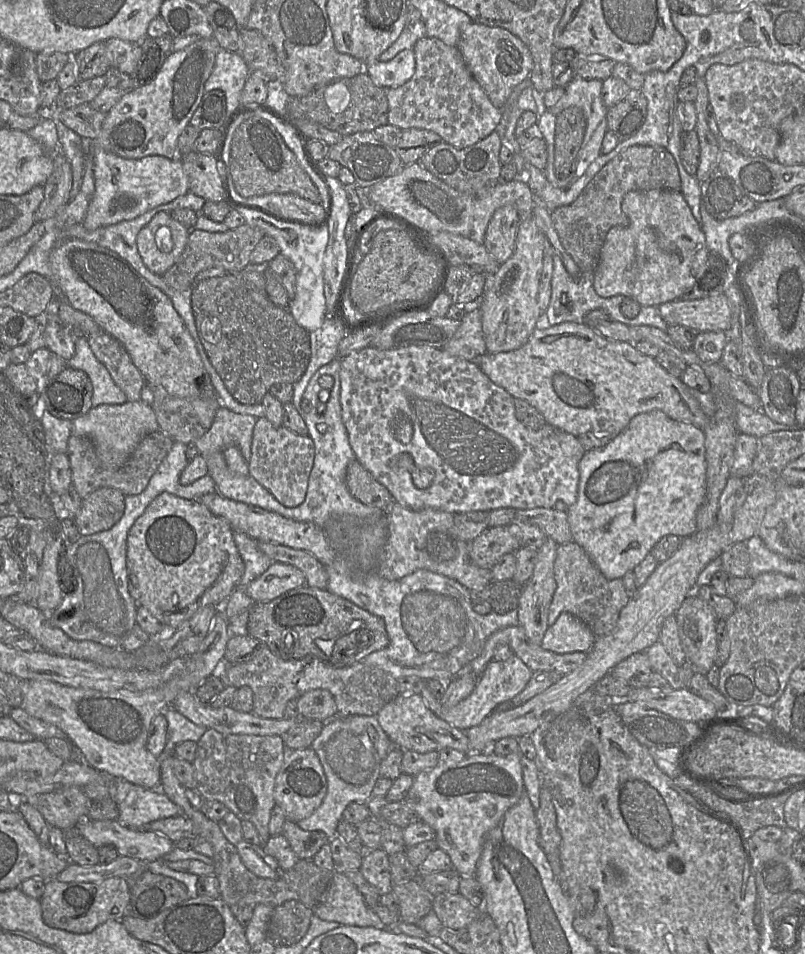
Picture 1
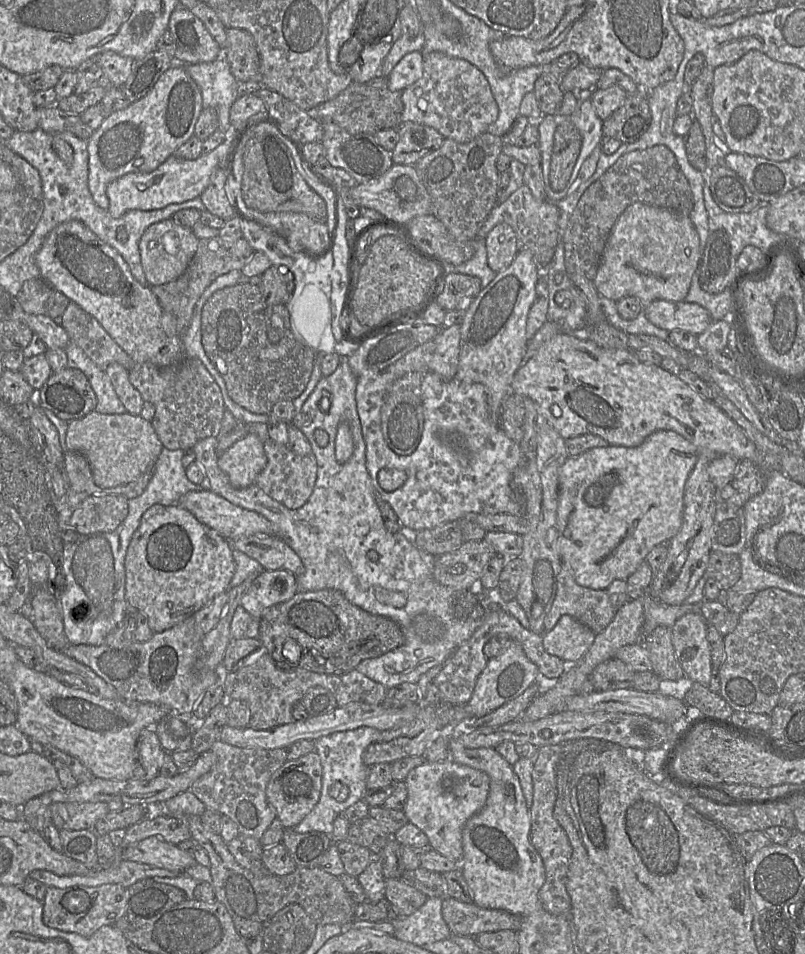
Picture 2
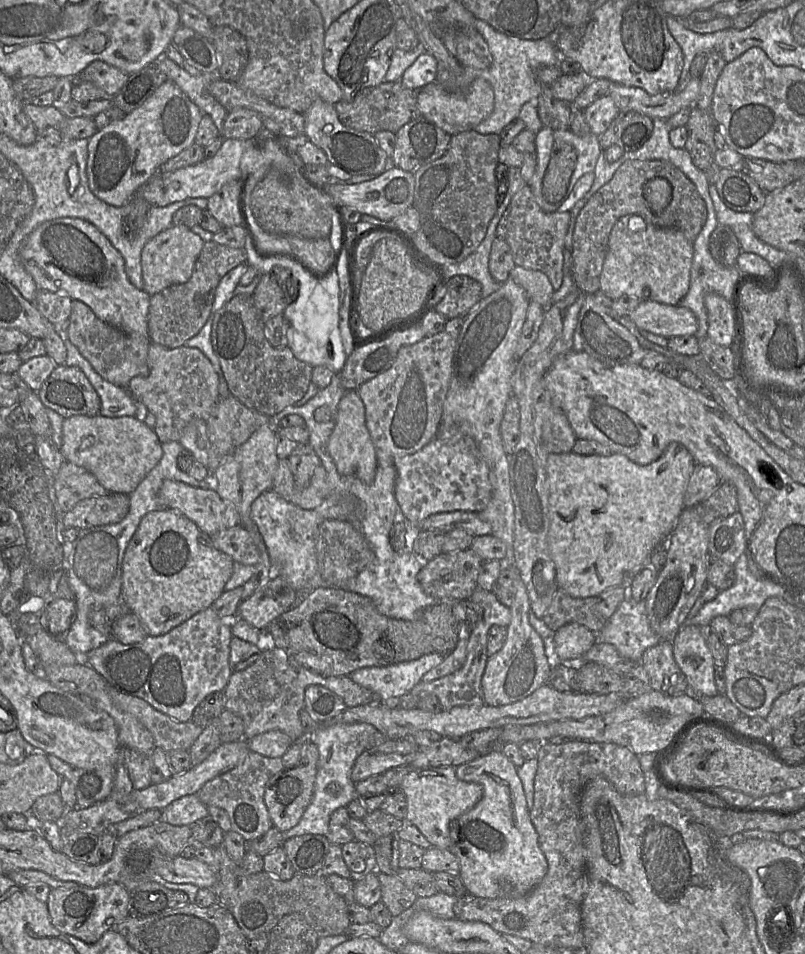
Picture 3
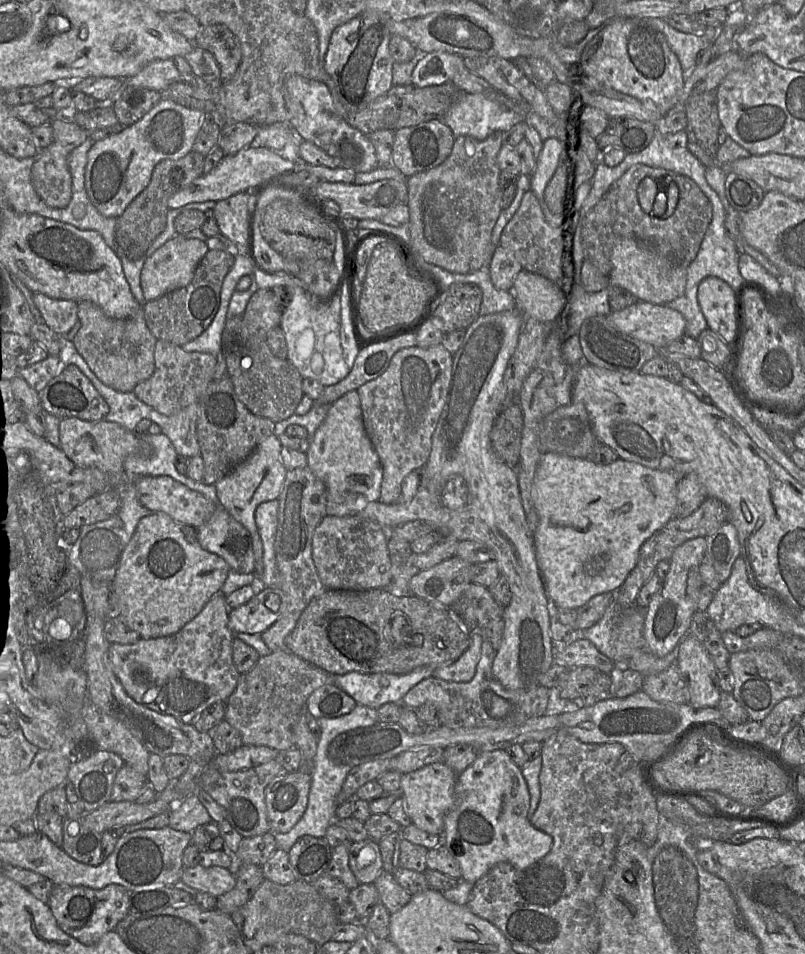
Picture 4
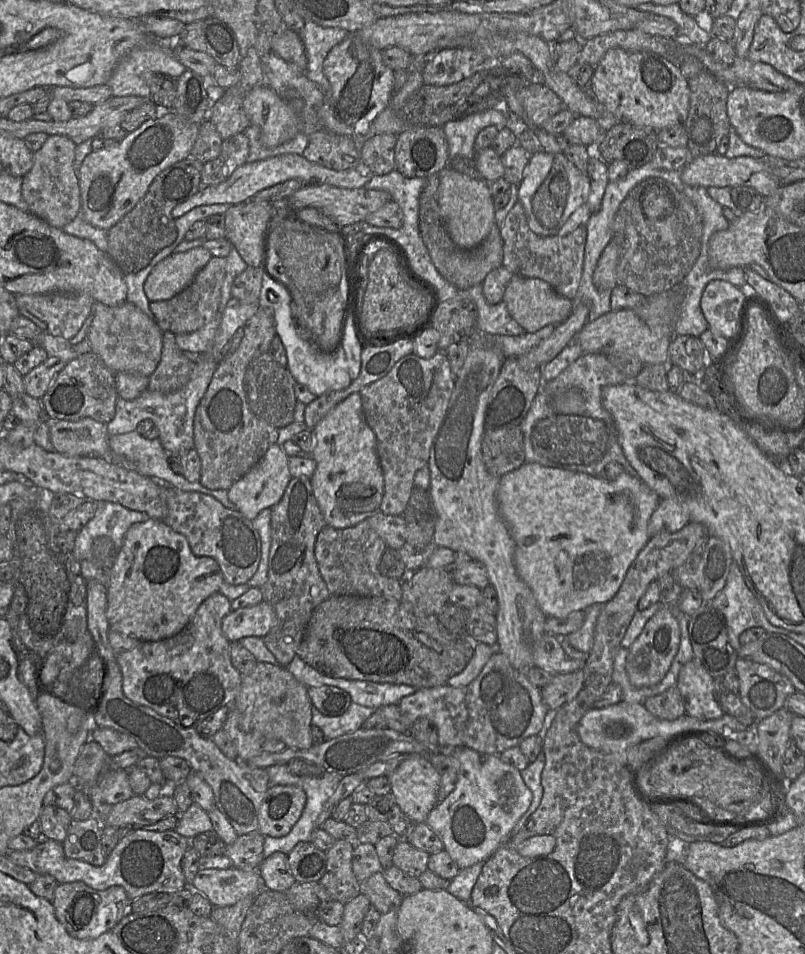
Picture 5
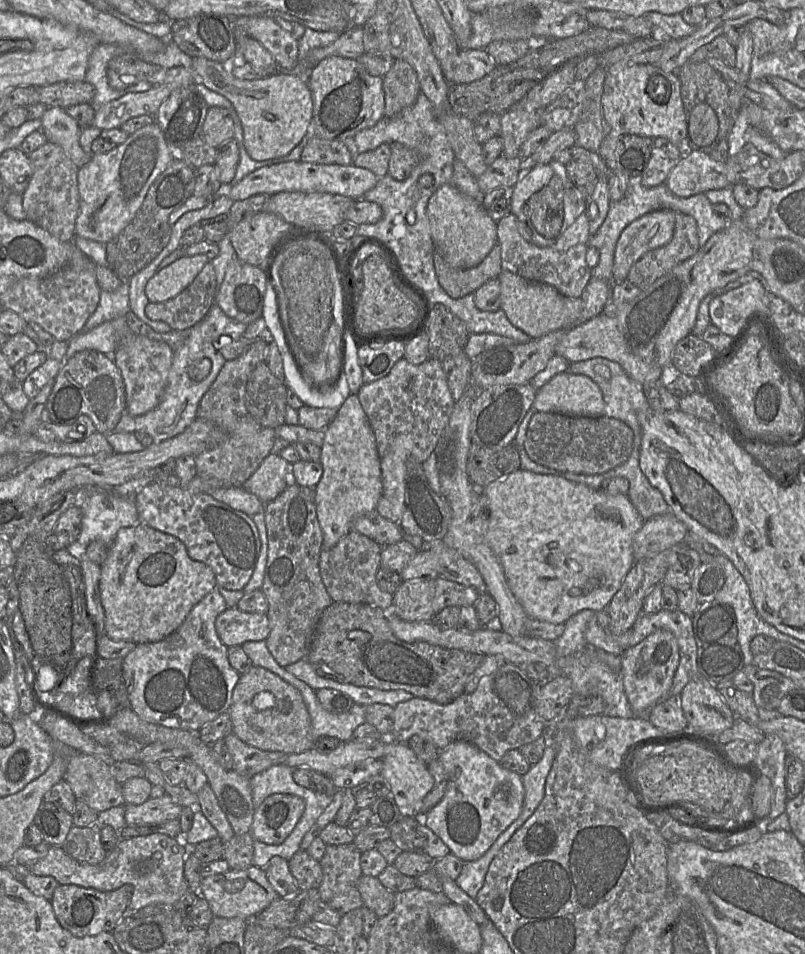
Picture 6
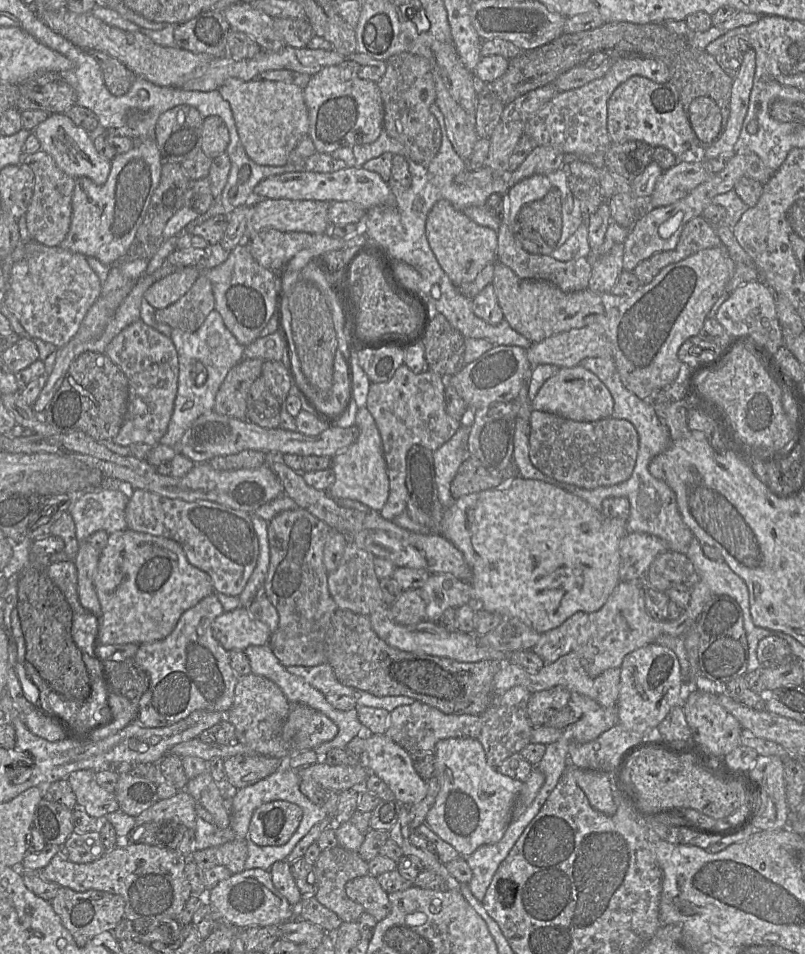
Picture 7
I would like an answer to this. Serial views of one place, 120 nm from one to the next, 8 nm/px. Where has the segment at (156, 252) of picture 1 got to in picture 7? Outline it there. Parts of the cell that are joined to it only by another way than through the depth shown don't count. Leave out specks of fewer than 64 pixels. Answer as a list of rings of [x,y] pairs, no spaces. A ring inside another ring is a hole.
[[[186,266],[152,284],[143,298],[156,310],[164,309],[184,296],[197,280],[200,267]]]

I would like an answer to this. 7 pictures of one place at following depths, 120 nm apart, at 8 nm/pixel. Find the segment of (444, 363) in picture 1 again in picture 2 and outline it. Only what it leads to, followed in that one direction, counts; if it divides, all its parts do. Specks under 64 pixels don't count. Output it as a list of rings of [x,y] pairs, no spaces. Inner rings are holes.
[[[385,371],[364,373],[357,378],[355,400],[362,436],[366,445],[366,468],[378,498],[386,501],[396,513],[402,527],[418,532],[464,518],[468,513],[496,514],[514,512],[510,480],[521,460],[520,444],[510,439],[490,413],[483,384],[467,383],[456,378],[443,380],[433,372],[425,373],[421,382],[424,425],[420,442],[414,452],[400,455],[386,444],[381,431],[381,408],[391,387],[391,375]],[[383,468],[403,470],[407,479],[394,491],[383,489],[378,473]]]

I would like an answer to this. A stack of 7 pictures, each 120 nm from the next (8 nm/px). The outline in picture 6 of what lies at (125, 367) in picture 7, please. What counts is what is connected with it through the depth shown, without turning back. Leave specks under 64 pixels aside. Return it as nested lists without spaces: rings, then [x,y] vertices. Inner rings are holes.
[[[135,335],[121,344],[112,358],[119,369],[125,386],[126,410],[131,416],[143,415],[154,409],[162,400],[174,351],[164,342]]]

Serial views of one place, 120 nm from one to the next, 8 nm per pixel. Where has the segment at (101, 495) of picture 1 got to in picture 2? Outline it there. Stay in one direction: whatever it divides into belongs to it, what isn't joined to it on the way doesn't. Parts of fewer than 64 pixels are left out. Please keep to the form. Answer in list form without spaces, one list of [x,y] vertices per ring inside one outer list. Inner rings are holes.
[[[93,494],[68,511],[68,525],[80,535],[113,532],[128,511],[128,499],[122,495]]]

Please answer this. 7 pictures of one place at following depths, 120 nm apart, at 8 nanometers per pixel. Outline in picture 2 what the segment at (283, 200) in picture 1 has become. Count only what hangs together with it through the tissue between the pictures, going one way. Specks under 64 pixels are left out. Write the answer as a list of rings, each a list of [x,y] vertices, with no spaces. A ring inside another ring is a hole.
[[[242,196],[244,215],[257,221],[259,224],[272,230],[279,236],[285,238],[290,246],[297,247],[312,257],[321,257],[328,252],[330,244],[330,232],[327,223],[314,221],[306,214],[298,212],[266,212],[262,213],[245,207],[246,203]]]

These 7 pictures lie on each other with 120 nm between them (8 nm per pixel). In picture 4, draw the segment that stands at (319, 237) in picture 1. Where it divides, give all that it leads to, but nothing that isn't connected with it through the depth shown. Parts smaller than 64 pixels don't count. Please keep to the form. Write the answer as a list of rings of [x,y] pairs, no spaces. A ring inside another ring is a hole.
[[[255,268],[254,280],[258,289],[285,287],[290,293],[290,300],[283,308],[280,327],[287,344],[287,360],[304,378],[312,378],[324,387],[343,380],[350,369],[343,358],[340,342],[340,296],[321,299],[310,294],[294,276],[285,272],[267,274]]]

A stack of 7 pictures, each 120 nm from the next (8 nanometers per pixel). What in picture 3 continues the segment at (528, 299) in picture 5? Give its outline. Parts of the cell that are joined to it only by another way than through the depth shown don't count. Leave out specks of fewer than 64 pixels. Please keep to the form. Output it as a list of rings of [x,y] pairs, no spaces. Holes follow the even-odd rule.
[[[515,266],[510,278],[525,290],[530,301],[539,303],[543,308],[552,304],[554,289],[543,272]]]

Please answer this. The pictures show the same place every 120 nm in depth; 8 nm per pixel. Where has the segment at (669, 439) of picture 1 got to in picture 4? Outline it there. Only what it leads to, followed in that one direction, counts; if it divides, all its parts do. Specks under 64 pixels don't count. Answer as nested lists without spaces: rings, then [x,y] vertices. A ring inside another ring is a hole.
[[[555,452],[544,453],[534,477],[531,496],[539,516],[538,525],[533,532],[535,557],[549,602],[553,602],[559,609],[578,609],[596,595],[615,593],[636,566],[642,544],[674,518],[677,506],[676,489],[680,479],[671,472],[647,468],[621,458],[609,464],[597,464],[588,458],[571,457]]]

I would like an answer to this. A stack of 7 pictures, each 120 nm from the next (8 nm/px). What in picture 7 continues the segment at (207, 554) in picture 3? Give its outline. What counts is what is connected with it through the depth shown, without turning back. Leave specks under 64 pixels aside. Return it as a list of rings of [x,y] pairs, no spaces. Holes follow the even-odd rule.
[[[130,529],[109,534],[93,582],[101,607],[101,645],[141,645],[163,640],[184,612],[214,593],[210,576],[188,562],[176,541]]]

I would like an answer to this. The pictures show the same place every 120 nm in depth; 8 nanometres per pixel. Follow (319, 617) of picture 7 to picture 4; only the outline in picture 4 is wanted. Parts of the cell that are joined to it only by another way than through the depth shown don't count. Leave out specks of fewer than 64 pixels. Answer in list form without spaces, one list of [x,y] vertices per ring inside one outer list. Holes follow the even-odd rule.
[[[309,469],[288,470],[278,497],[278,523],[275,536],[275,556],[278,569],[278,587],[286,597],[286,609],[281,617],[261,634],[272,651],[286,650],[285,640],[294,630],[301,614],[309,603],[327,589],[322,584],[312,558],[313,533],[321,520],[327,516],[327,489]]]

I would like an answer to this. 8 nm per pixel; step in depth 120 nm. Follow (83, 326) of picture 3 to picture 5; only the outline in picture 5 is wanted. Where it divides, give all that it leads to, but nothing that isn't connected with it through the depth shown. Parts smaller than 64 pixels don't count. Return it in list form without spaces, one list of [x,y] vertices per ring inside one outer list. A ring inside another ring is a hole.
[[[95,301],[91,314],[93,320],[86,339],[90,343],[91,352],[96,354],[111,371],[149,377],[156,370],[161,360],[163,332],[154,319],[129,302],[110,307]]]

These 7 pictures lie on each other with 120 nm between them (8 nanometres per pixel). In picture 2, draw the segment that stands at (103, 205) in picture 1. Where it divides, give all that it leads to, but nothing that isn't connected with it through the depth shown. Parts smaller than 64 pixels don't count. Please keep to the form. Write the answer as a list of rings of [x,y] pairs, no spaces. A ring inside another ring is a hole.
[[[227,132],[223,143],[207,155],[195,160],[184,160],[171,155],[157,169],[149,173],[128,173],[111,182],[106,189],[109,199],[108,212],[113,218],[119,218],[130,210],[151,211],[165,208],[170,204],[179,204],[198,198],[207,188],[211,174],[218,168],[226,172],[233,162],[239,148],[240,137],[235,132]]]

